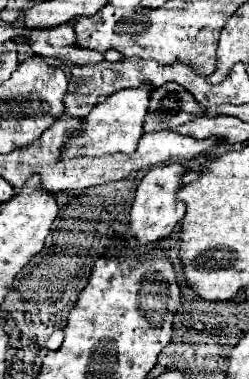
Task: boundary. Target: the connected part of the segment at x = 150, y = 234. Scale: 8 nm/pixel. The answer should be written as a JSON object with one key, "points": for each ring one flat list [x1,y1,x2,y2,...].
{"points":[[167,163,161,167,155,167,151,171,145,173,145,177,141,179,137,193,135,193,135,201,133,201,133,209,131,209,131,233,141,241,155,241,155,239,163,239,167,235,171,235,173,227,183,219,185,215,185,203,177,199,177,191,183,187,181,179,187,173,187,167,181,163]]}

